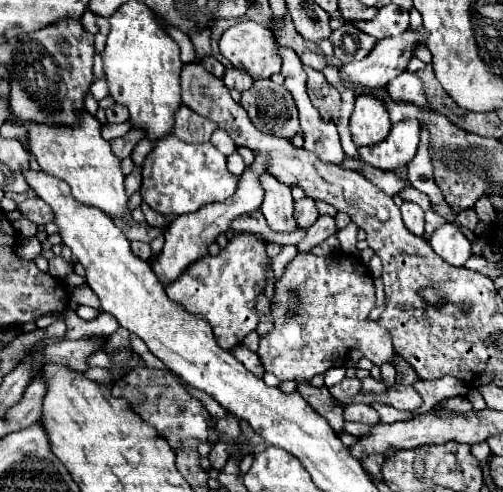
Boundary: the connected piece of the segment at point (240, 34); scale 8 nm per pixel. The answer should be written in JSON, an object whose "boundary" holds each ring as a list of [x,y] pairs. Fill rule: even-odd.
{"boundary":[[[241,19],[223,33],[219,51],[235,69],[243,69],[253,79],[269,79],[281,71],[281,57],[275,53],[275,45],[271,29]]]}

